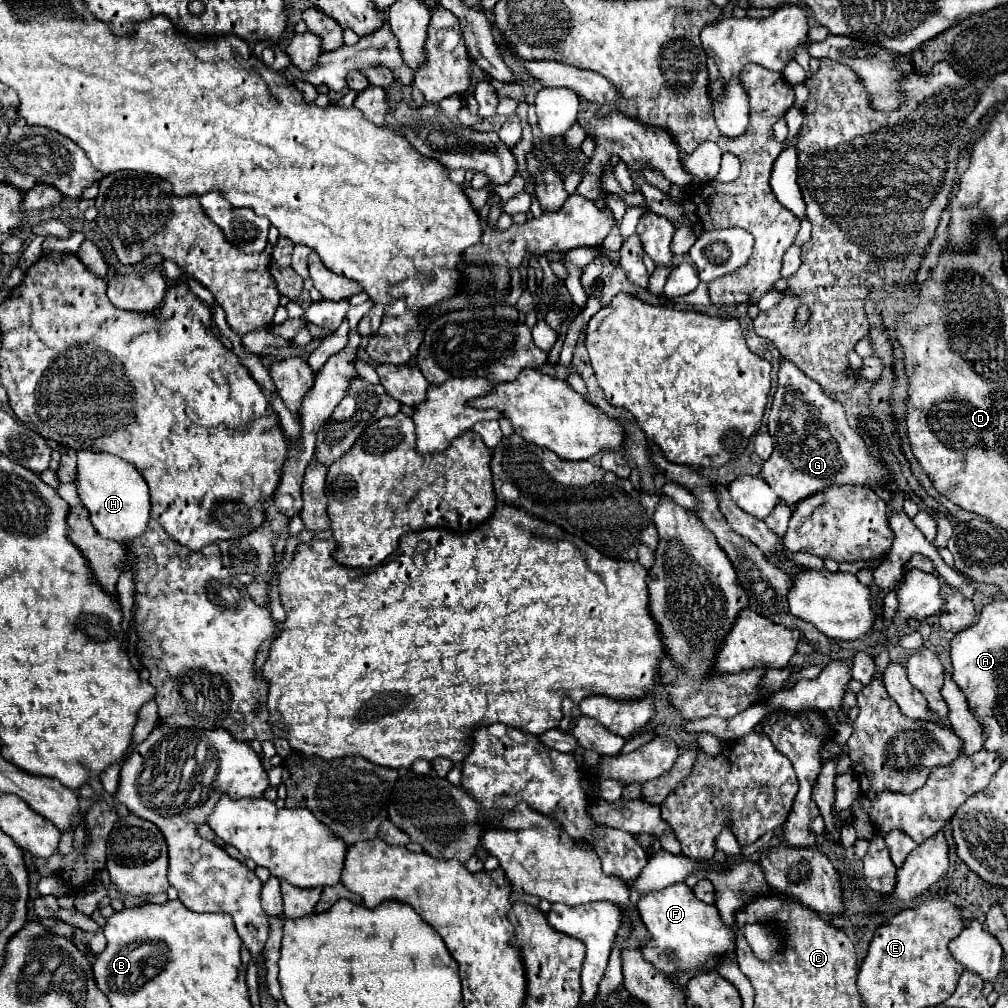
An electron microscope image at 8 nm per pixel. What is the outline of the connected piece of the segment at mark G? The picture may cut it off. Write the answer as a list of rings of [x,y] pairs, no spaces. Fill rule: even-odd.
[[[786,358],[780,362],[768,434],[774,438],[774,452],[764,462],[760,476],[770,484],[778,498],[790,506],[832,484],[868,486],[870,482],[892,482],[892,476],[870,454],[860,434],[850,428],[842,404],[826,396],[818,382],[808,378]]]

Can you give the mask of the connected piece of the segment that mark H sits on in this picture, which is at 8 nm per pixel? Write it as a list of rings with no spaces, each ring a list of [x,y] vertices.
[[[78,450],[78,494],[90,512],[90,520],[100,536],[116,542],[136,538],[146,532],[150,520],[150,494],[144,478],[132,464],[112,456],[88,450]]]

